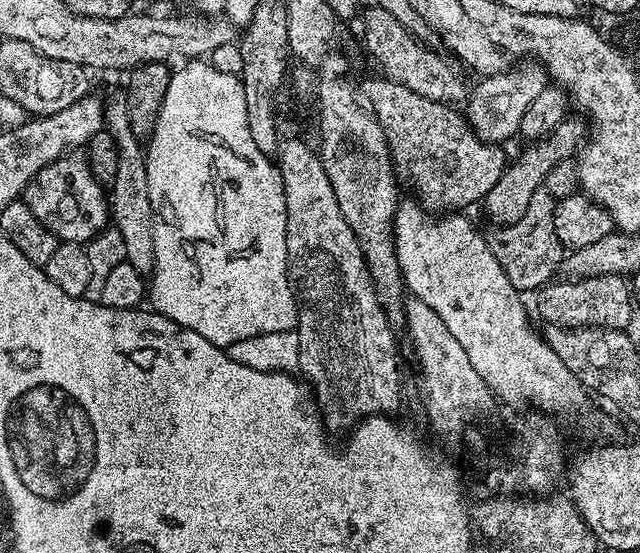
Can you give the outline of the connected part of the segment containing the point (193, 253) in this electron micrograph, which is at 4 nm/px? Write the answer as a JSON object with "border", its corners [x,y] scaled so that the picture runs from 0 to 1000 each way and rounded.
{"border":[[[295,107],[288,112],[289,118],[283,127],[270,132],[267,150],[261,157],[261,172],[255,172],[255,193],[245,204],[245,221],[238,241],[230,250],[230,268],[227,271],[227,293],[230,295],[230,345],[236,345],[236,374],[239,376],[239,409],[242,410],[242,468],[239,470],[239,492],[236,506],[230,515],[230,530],[239,537],[238,557],[244,564],[253,566],[261,577],[267,577],[273,584],[280,584],[286,591],[292,591],[298,599],[305,599],[305,606],[317,606],[317,613],[323,613],[330,620],[347,627],[356,627],[373,620],[373,613],[392,613],[392,606],[417,606],[423,599],[459,599],[464,591],[464,533],[458,528],[458,517],[452,506],[452,477],[448,476],[448,360],[442,345],[442,324],[439,322],[439,307],[431,297],[427,298],[422,286],[411,275],[405,273],[405,266],[398,266],[398,251],[392,251],[392,230],[386,226],[386,179],[380,172],[380,157],[377,156],[375,137],[369,130],[356,132],[352,125],[338,125],[328,112],[320,107]]]}

